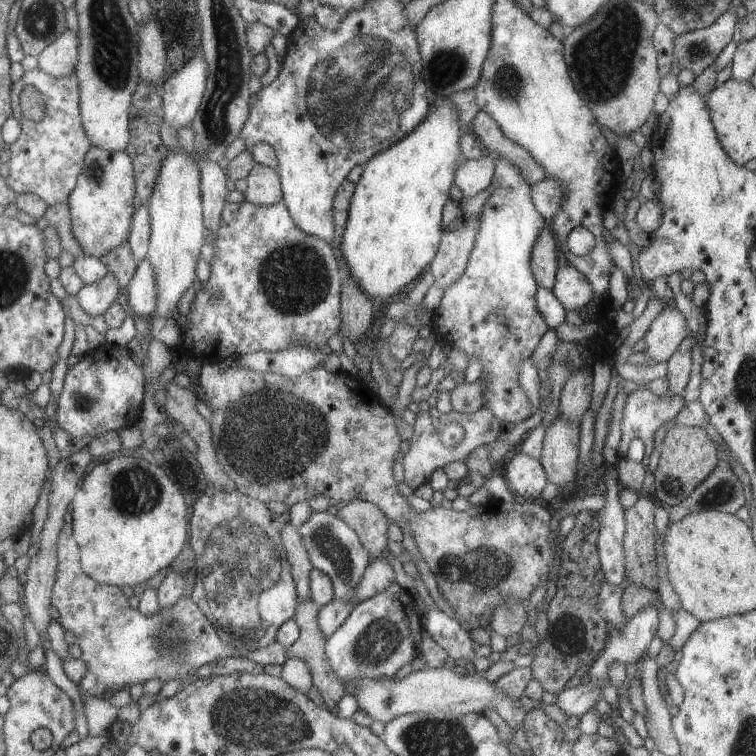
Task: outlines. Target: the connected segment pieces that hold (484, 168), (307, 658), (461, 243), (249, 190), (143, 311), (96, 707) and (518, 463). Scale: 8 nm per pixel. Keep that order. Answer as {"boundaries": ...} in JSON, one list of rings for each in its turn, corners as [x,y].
{"boundaries":[[[[486,151],[478,160],[465,159],[460,163],[455,174],[455,184],[462,193],[457,201],[459,208],[464,198],[475,197],[490,186],[495,166],[494,158],[489,157]]],[[[300,599],[297,602],[297,611],[293,619],[298,623],[300,634],[298,640],[287,648],[287,655],[289,657],[296,657],[302,659],[309,665],[313,686],[316,687],[325,702],[325,706],[332,712],[335,711],[336,703],[347,693],[343,682],[338,678],[334,672],[333,666],[329,662],[329,658],[325,652],[325,636],[320,630],[318,622],[319,607],[310,599]]],[[[481,211],[478,216],[471,217],[467,224],[463,221],[456,231],[442,235],[438,252],[430,261],[428,270],[435,276],[435,284],[443,290],[458,280],[466,268],[480,215]]],[[[256,163],[245,178],[245,199],[257,205],[274,205],[283,201],[283,190],[277,169]]],[[[148,257],[137,264],[128,291],[129,305],[134,310],[133,314],[152,320],[157,309],[157,284],[155,270]]],[[[89,696],[83,700],[83,709],[90,725],[90,736],[108,736],[111,724],[117,721],[119,708],[109,700]]],[[[516,453],[506,466],[506,479],[510,491],[521,501],[540,501],[540,494],[546,488],[547,476],[540,459],[532,458],[524,453]]]]}

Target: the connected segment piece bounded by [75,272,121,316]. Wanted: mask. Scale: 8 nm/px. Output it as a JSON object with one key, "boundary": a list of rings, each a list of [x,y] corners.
{"boundary":[[[109,272],[98,282],[84,285],[75,298],[90,316],[104,314],[104,311],[116,300],[120,287],[115,274]]]}

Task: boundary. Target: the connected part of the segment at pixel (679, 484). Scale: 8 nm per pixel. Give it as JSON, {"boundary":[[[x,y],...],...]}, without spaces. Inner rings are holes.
{"boundary":[[[672,424],[661,449],[652,486],[655,490],[654,498],[666,508],[680,504],[720,464],[717,445],[704,427]]]}

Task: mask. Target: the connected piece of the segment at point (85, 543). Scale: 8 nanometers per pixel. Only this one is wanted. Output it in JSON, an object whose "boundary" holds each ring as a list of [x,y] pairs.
{"boundary":[[[139,453],[135,456],[123,456],[117,454],[101,460],[101,463],[96,465],[91,472],[83,476],[79,489],[76,491],[72,502],[71,523],[73,524],[73,535],[76,542],[79,544],[79,557],[83,571],[96,580],[96,582],[116,585],[121,589],[130,592],[138,584],[145,584],[146,581],[162,570],[165,566],[170,566],[172,560],[175,560],[182,552],[184,545],[188,542],[189,536],[189,520],[191,514],[191,505],[188,506],[188,500],[180,494],[176,488],[174,481],[167,476],[168,471],[153,462],[147,461],[140,457]]]}

